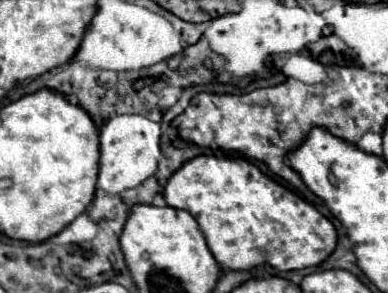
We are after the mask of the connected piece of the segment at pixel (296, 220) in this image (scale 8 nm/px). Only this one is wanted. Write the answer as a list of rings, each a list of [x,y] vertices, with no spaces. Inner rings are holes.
[[[199,155],[177,169],[165,191],[167,205],[189,211],[223,269],[251,269],[269,263],[277,271],[319,265],[337,243],[335,227],[313,205],[265,177],[253,163]]]

